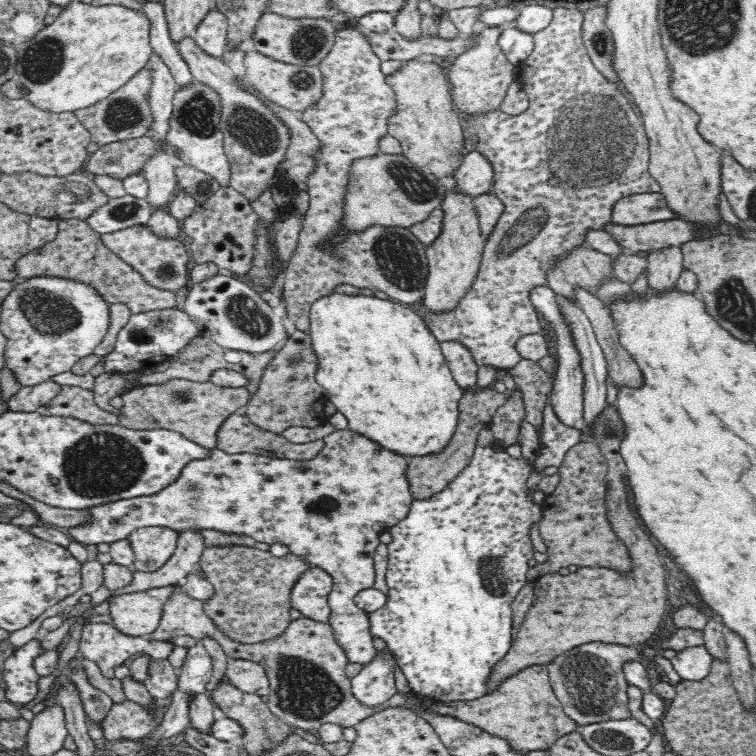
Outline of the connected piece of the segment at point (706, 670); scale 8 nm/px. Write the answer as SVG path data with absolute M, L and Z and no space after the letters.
M704 645L693 646L678 651L670 659L674 672L681 680L699 681L710 674L713 658Z

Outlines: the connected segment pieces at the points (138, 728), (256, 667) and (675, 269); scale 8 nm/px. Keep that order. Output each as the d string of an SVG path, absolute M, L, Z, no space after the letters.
M132 701L113 703L100 724L103 737L111 741L145 739L156 726L154 715L146 707Z
M229 658L225 676L242 692L264 696L272 690L265 668L258 662Z
M681 245L652 249L646 257L648 284L654 290L668 290L677 286L684 269Z

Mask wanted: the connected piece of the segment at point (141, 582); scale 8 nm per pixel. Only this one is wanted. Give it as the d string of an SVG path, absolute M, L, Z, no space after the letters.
M197 528L179 532L174 554L156 572L134 571L132 582L112 592L113 596L138 592L149 588L162 588L176 585L181 578L196 570L203 550L206 548L204 537Z

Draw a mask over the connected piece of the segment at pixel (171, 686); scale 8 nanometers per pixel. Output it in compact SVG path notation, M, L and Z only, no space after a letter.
M150 658L144 683L152 696L156 698L175 696L178 681L178 669L170 664L168 658Z

